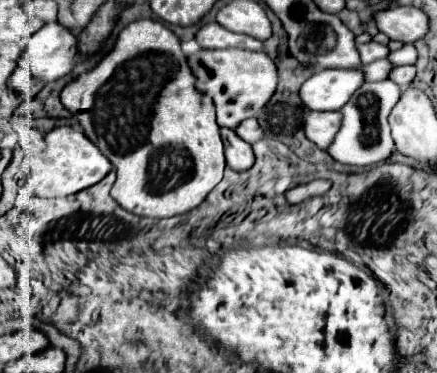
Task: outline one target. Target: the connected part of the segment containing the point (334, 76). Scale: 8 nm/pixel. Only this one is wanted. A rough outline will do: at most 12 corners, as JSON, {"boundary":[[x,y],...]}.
{"boundary":[[361,68],[319,70],[299,94],[309,110],[341,110]]}

